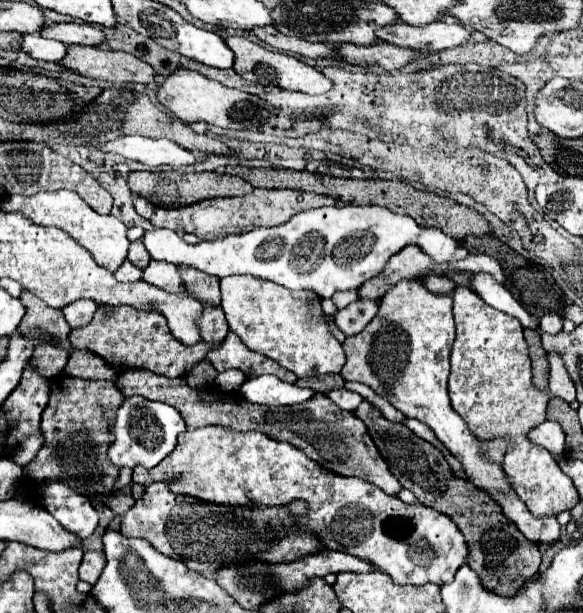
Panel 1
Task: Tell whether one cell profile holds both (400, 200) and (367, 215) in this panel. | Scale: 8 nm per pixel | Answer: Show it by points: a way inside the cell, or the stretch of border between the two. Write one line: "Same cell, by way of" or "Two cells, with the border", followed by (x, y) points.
Two cells, with the border (336, 205), (340, 207), (369, 204), (384, 206), (393, 212), (408, 214), (421, 226), (440, 228), (445, 234), (461, 242)

